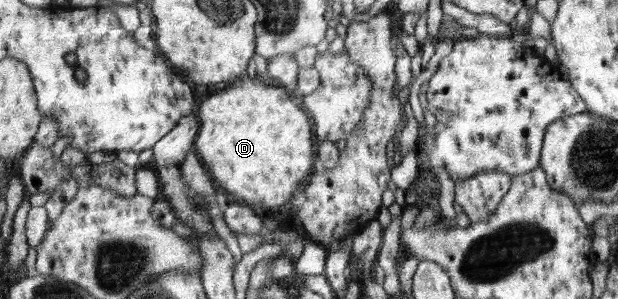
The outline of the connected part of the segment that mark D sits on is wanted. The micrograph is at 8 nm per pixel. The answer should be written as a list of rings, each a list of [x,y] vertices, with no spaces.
[[[250,74],[246,80],[240,80],[234,86],[198,103],[196,114],[200,116],[202,130],[199,130],[194,148],[210,179],[220,184],[214,184],[217,190],[228,190],[230,194],[244,200],[241,204],[259,204],[274,208],[290,202],[302,182],[313,174],[314,154],[317,154],[312,130],[313,120],[310,120],[306,109],[302,110],[298,104],[292,102],[290,93],[286,87],[274,82],[261,82]]]

